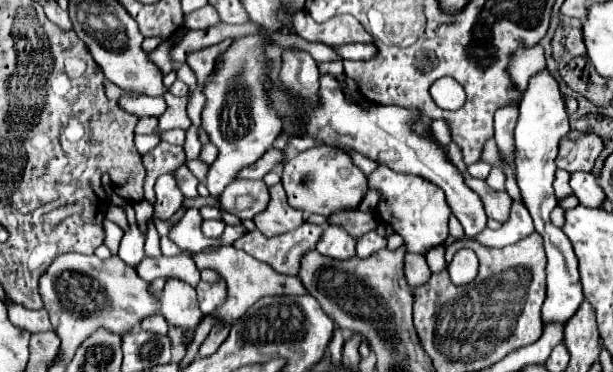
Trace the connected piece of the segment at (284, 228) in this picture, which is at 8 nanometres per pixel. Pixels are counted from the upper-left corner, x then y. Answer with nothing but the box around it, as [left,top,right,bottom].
[254,182,304,238]

